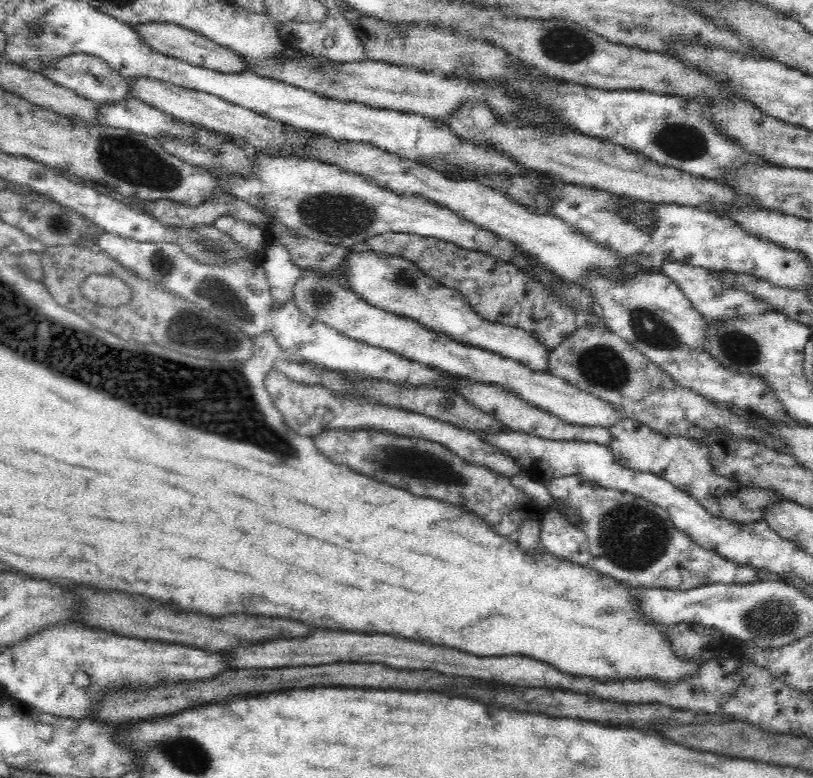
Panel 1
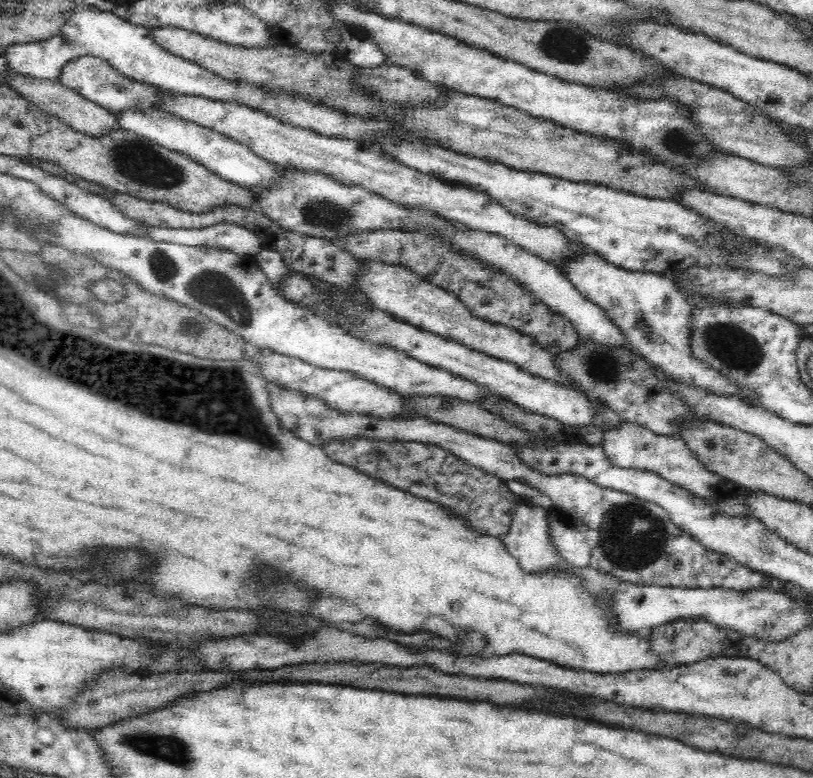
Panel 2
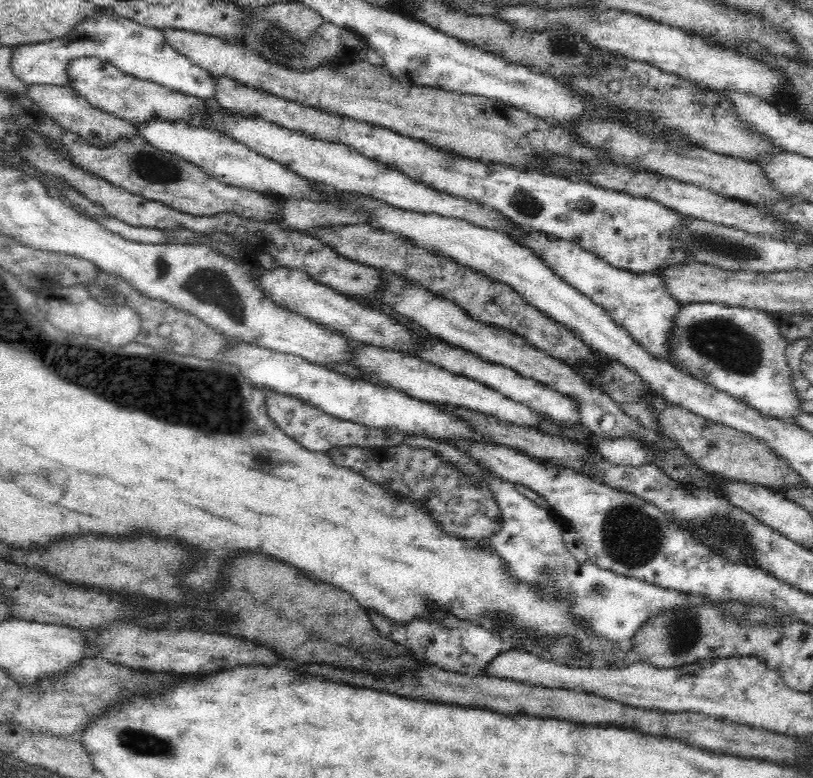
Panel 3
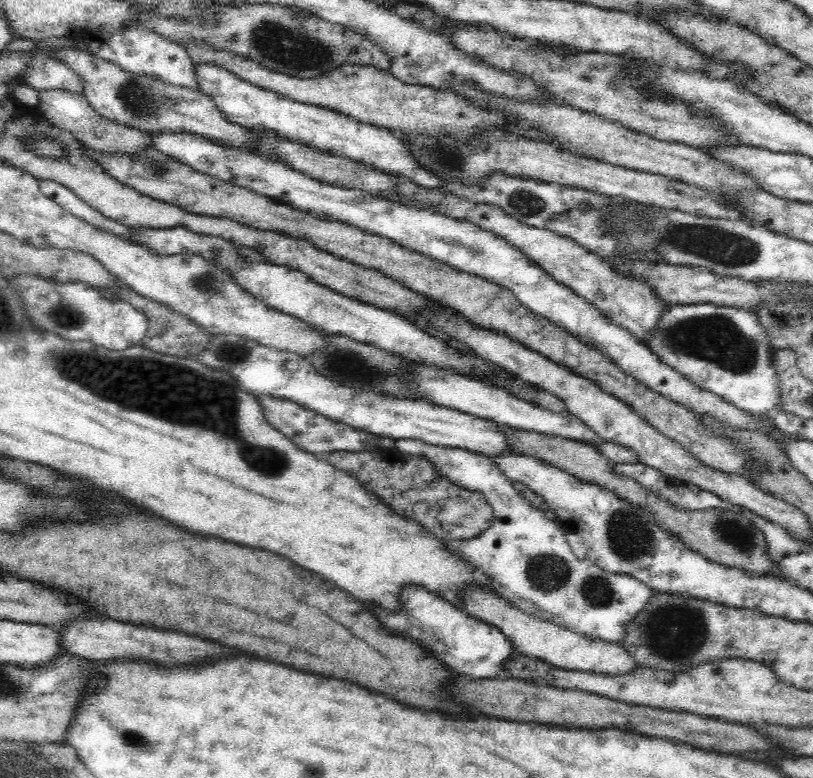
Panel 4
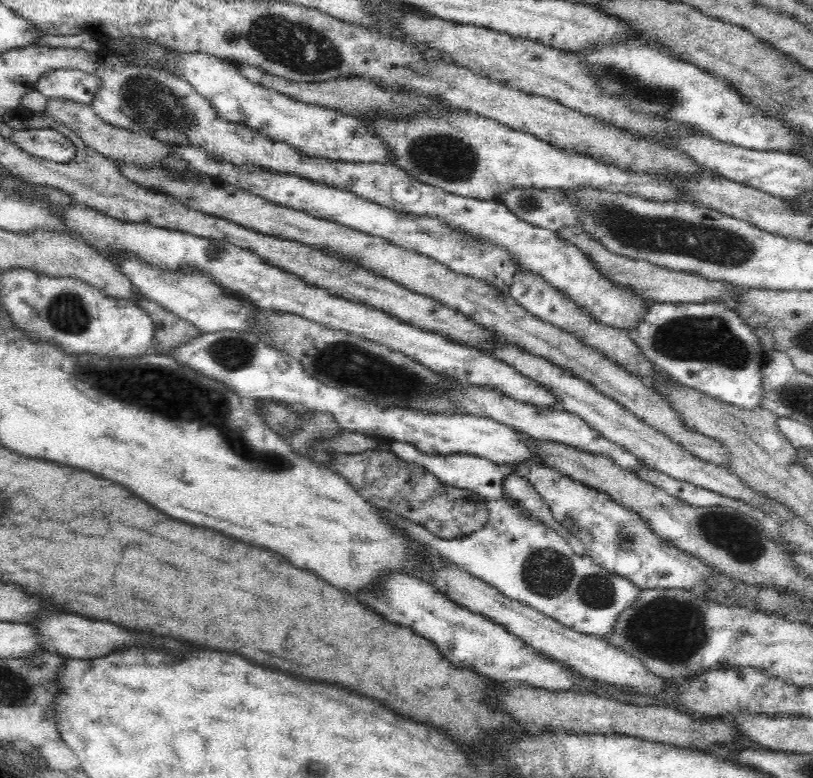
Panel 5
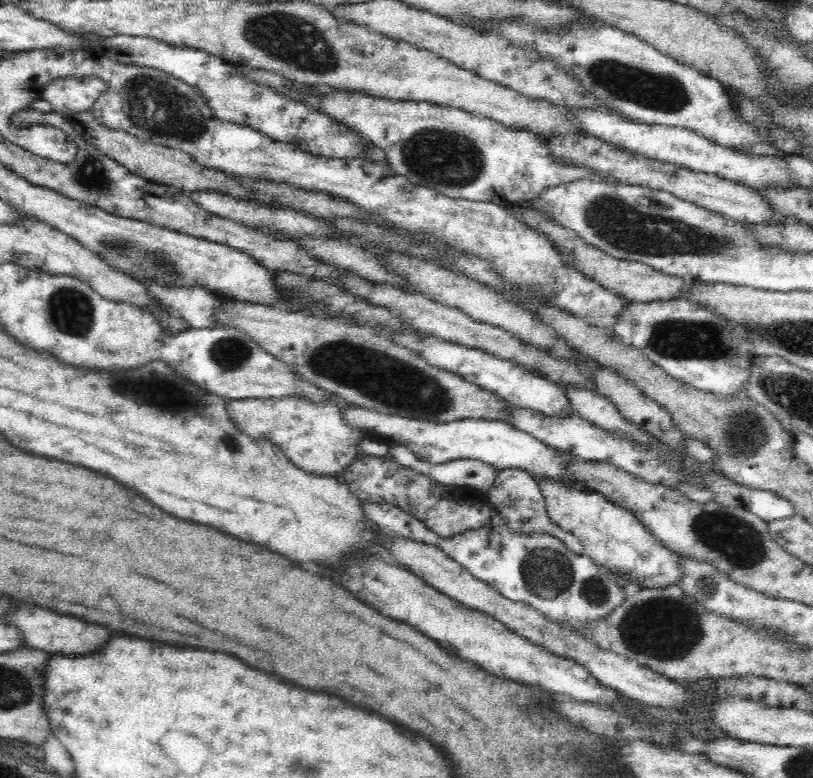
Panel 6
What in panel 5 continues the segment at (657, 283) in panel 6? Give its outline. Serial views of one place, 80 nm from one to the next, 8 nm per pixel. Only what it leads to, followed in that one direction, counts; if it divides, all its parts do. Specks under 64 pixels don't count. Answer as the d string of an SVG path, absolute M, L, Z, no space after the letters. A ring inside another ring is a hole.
M580 226L574 228L564 227L559 229L557 233L560 239L575 244L594 263L594 266L599 270L599 274L604 275L612 283L619 284L620 287L630 287L632 291L635 291L635 294L639 295L639 298L652 303L722 303L730 300L731 297L742 297L744 292L749 291L747 287L723 283L721 280L704 279L693 272L671 271L669 268L655 266L655 264L646 260L620 256L606 250L596 239L592 239L590 235L585 234Z

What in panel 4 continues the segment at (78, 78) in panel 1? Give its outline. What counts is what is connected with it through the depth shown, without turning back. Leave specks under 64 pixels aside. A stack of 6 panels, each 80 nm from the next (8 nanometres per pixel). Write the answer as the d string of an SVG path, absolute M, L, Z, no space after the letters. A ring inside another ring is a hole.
M68 49L60 52L64 65L70 68L78 77L82 78L82 94L86 97L90 106L103 118L118 124L126 124L132 128L144 132L191 132L191 134L203 136L203 138L213 140L223 144L223 146L235 148L248 148L254 150L254 135L250 130L239 124L232 124L224 118L224 115L217 109L214 101L204 93L192 91L182 85L171 85L154 77L154 75L138 75L138 73L125 72L118 64L94 57L86 51L76 51Z

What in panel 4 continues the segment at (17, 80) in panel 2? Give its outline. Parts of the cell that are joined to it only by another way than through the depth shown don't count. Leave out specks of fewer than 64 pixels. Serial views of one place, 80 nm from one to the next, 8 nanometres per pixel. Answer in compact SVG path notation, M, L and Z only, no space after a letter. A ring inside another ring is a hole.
M58 89L38 90L37 110L41 111L52 125L60 127L60 130L68 131L74 135L85 148L98 150L100 152L123 152L123 154L134 154L144 150L146 146L151 147L150 134L142 130L132 128L126 124L111 122L90 106L86 97L80 92L71 93Z

